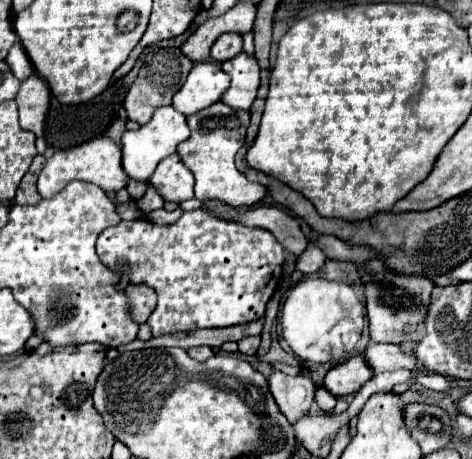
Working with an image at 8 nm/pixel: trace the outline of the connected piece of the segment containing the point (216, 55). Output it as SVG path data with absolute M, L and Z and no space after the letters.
M223 34L215 40L215 44L211 48L211 58L217 62L225 62L241 52L241 44L243 44L243 40L239 34Z

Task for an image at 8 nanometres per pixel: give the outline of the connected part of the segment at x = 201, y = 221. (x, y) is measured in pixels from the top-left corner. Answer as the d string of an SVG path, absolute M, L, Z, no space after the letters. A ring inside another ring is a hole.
M201 208L183 212L181 218L169 226L159 226L151 220L121 220L117 226L105 228L97 238L97 254L111 272L119 278L127 276L131 284L147 284L157 292L157 308L147 320L153 336L191 332L197 328L223 328L261 318L265 314L265 304L281 282L283 252L285 248L265 228L215 220L215 216L207 216Z

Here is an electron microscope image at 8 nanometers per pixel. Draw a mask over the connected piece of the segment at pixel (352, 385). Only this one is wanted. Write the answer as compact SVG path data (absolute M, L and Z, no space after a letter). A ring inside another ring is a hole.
M363 354L349 358L345 364L337 364L335 368L329 370L329 374L325 376L323 386L335 396L347 396L347 394L355 394L369 378L371 378L371 370L367 368L367 364L363 364Z

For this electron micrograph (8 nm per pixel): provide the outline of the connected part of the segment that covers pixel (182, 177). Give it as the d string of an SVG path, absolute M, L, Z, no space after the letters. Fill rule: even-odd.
M177 154L159 162L157 170L149 178L149 184L153 184L167 202L179 204L193 198L193 172L189 172Z

